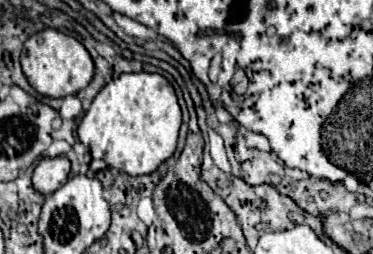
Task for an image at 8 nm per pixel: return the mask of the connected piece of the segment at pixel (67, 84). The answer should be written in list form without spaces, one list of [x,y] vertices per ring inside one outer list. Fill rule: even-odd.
[[[46,28],[42,32],[32,34],[22,48],[22,72],[30,86],[48,98],[64,98],[72,96],[78,90],[86,88],[94,76],[94,62],[88,50],[72,36],[66,36],[58,30]]]

